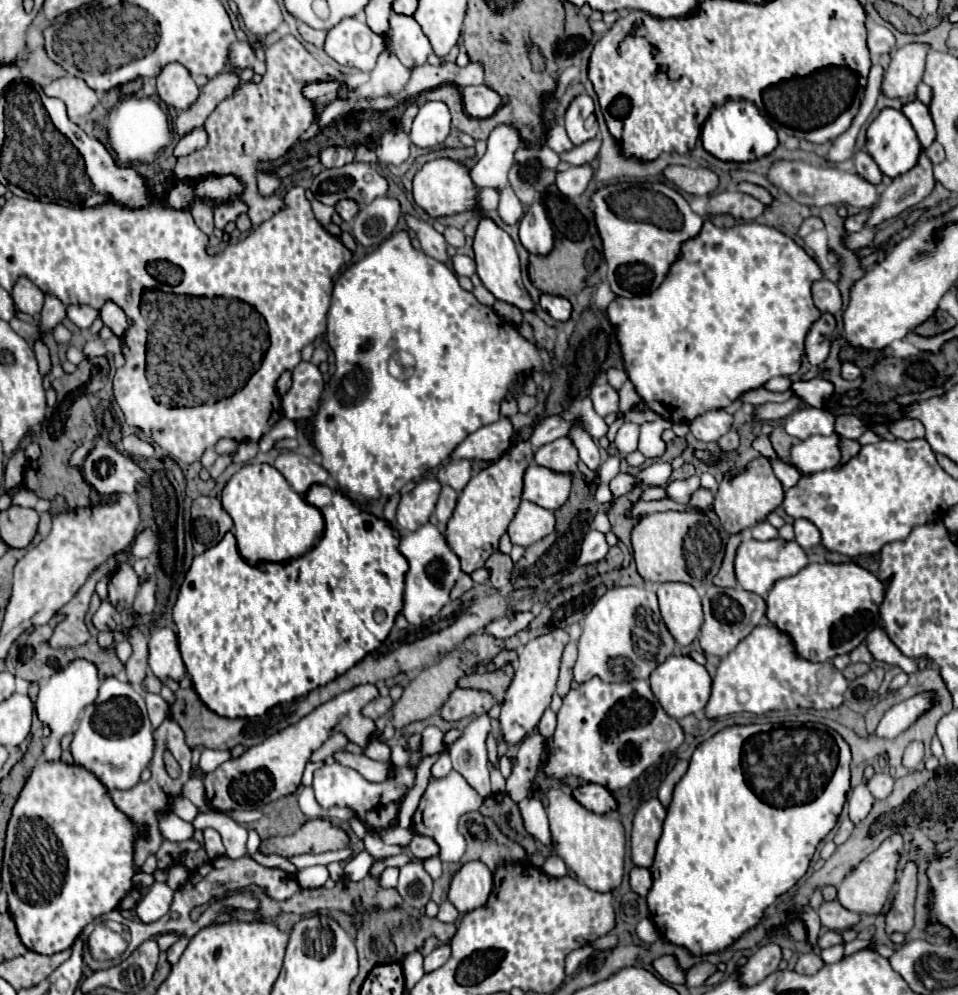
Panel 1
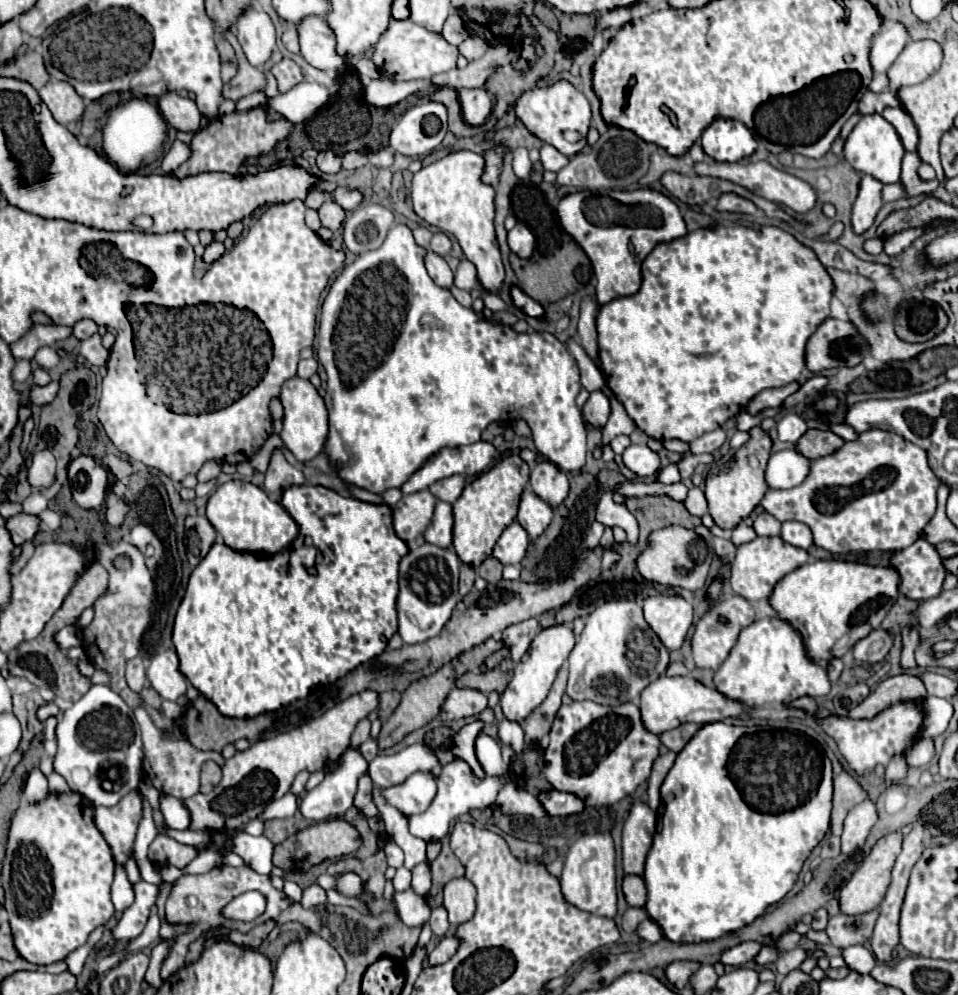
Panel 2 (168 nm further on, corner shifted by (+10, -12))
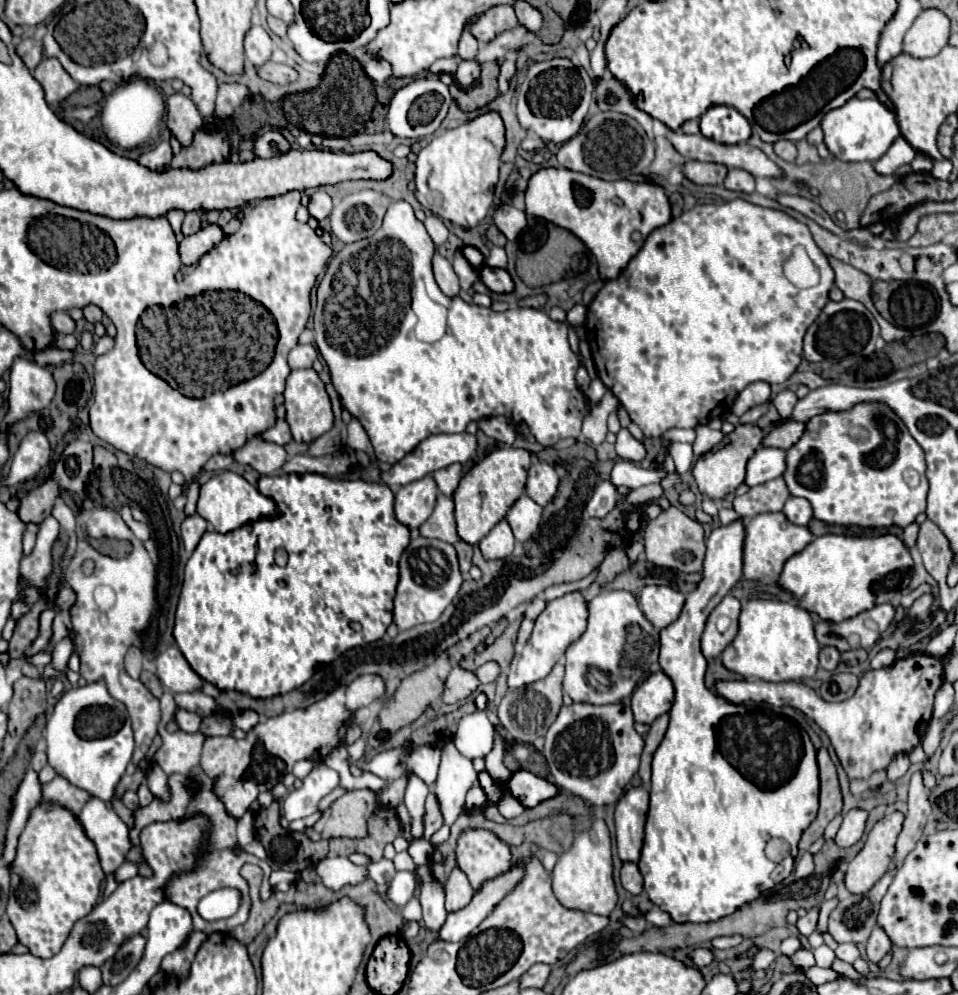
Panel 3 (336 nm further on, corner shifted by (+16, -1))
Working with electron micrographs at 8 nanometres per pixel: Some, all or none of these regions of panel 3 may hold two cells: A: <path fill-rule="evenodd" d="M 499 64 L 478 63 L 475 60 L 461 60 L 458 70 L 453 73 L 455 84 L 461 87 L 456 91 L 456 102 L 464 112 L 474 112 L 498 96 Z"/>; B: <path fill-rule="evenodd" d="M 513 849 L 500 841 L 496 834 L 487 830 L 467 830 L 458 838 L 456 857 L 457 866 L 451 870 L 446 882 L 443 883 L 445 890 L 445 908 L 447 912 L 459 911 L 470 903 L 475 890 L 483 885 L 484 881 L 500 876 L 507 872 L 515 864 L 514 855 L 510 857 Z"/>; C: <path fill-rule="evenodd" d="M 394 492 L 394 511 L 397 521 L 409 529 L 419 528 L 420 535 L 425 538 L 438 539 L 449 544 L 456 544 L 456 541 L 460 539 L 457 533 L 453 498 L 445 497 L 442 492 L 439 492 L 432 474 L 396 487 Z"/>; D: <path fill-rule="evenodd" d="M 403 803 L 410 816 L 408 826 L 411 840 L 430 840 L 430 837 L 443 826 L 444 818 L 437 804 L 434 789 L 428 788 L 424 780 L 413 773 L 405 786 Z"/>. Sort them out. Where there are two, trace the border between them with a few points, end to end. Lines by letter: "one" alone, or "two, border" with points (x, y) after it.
A: two, border (481, 64), (480, 74), (476, 81), (468, 88), (460, 89)
B: two, border (457, 865), (466, 875), (469, 884), (474, 890)
C: two, border (439, 492), (431, 513), (419, 528)
D: two, border (430, 789), (424, 801), (424, 838)

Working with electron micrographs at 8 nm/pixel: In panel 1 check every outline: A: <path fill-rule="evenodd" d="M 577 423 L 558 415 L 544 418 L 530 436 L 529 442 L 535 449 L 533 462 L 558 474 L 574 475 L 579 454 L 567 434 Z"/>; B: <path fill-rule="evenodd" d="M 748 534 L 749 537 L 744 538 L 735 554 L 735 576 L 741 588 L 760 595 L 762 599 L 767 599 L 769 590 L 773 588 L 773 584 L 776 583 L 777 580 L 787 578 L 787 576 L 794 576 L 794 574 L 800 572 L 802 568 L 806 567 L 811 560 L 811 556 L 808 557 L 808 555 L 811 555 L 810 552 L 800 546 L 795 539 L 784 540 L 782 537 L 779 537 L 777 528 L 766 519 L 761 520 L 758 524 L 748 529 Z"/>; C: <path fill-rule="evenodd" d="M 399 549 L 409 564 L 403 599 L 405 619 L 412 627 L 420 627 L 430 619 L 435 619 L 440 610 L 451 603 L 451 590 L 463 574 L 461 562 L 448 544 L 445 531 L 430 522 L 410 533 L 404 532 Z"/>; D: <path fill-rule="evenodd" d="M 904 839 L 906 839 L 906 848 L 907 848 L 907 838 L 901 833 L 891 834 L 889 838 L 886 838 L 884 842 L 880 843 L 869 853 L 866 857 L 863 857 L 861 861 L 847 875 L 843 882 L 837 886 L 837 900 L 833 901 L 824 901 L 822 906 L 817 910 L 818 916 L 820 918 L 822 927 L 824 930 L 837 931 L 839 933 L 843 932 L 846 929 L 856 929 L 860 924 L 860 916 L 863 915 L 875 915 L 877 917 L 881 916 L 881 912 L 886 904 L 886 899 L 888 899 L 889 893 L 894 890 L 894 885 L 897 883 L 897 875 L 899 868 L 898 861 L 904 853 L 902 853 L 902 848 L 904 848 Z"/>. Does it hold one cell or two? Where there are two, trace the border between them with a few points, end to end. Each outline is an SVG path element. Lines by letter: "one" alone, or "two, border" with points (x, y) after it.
A: two, border (566, 436), (557, 437), (535, 449)
B: two, border (748, 537), (760, 540), (778, 537)
C: one
D: two, border (837, 901), (847, 909), (860, 914)

